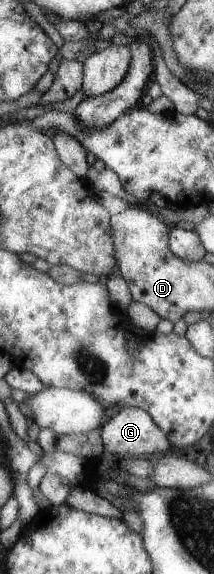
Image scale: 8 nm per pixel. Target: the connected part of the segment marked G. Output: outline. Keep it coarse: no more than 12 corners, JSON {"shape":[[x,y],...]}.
{"shape":[[121,409],[99,429],[117,459],[172,445],[151,415]]}

